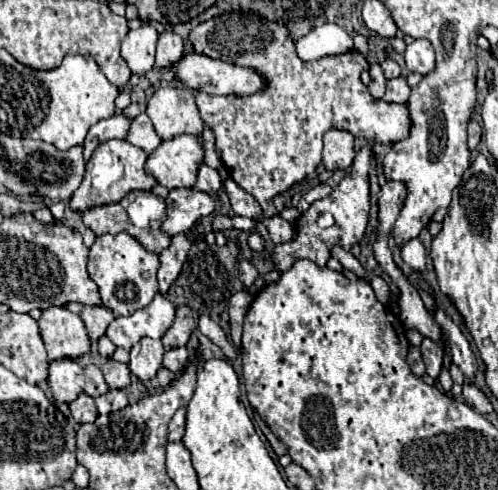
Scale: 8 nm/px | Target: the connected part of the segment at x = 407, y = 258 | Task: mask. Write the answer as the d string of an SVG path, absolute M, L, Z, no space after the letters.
M410 239L400 247L400 255L404 263L408 263L416 271L424 271L426 267L426 251L418 239Z

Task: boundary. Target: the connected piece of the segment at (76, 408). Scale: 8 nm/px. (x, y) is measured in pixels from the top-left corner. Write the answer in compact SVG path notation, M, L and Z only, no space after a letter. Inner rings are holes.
M82 393L78 399L74 399L70 403L70 411L72 411L72 417L76 423L94 423L98 417L94 399L86 393Z

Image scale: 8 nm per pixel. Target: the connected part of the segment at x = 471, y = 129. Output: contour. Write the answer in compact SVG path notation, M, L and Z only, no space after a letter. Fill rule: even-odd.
M470 121L468 125L468 147L476 149L476 145L480 143L480 135L482 135L482 127L478 125L478 121Z

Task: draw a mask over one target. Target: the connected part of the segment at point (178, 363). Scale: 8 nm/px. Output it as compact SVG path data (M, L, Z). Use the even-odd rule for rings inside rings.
M182 347L182 349L170 349L170 351L164 353L164 367L174 371L174 373L182 371L186 367L186 363L188 363L188 351L186 351L186 347Z

